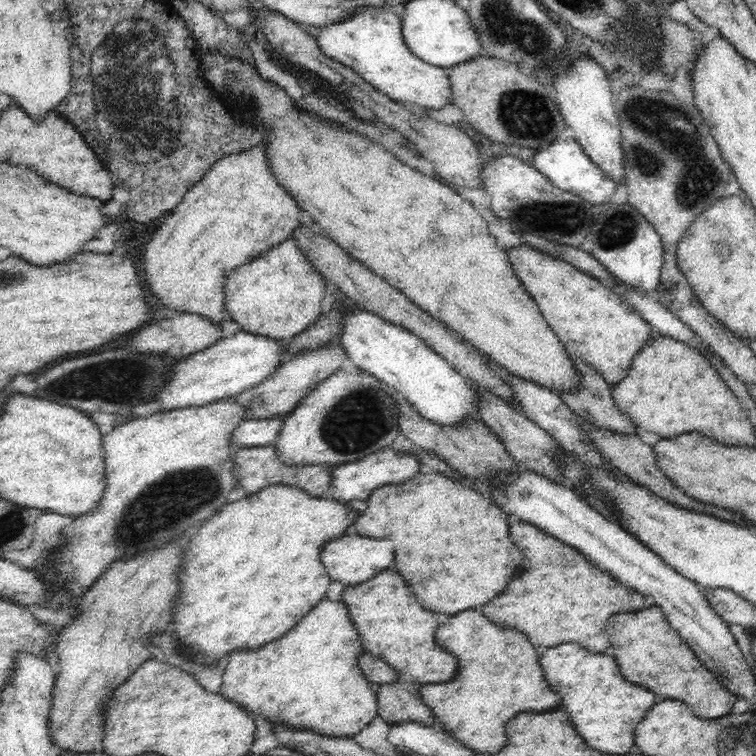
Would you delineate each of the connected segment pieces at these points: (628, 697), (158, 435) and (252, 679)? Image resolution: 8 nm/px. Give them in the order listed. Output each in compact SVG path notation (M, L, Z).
M572 642L548 648L540 656L540 664L548 684L562 696L562 706L588 746L606 754L632 752L634 730L656 702L650 690L626 682L612 656L592 654Z
M235 397L209 402L204 406L191 406L178 410L150 412L142 418L120 423L102 438L104 447L104 473L106 490L95 510L76 517L72 526L62 530L66 542L54 552L58 560L58 582L72 592L70 600L76 601L97 582L100 574L108 570L114 560L133 557L176 542L182 536L190 540L220 508L226 504L226 496L236 487L232 432L246 420L246 407L238 405Z
M324 597L278 640L256 651L240 650L229 654L219 694L239 704L248 713L260 714L276 725L290 725L290 729L310 729L310 732L327 737L351 737L379 716L376 693L358 665L358 658L364 650L346 605L341 600Z

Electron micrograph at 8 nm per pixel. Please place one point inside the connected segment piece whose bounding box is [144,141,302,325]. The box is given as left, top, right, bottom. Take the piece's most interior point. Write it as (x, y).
(238, 210)

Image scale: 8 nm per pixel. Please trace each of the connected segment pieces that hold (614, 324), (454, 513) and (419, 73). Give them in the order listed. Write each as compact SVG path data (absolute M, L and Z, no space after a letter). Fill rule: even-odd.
M512 246L504 251L510 259L516 276L536 301L540 313L550 324L550 328L556 332L567 352L575 354L584 362L592 365L594 370L601 374L610 385L620 382L630 370L635 354L638 354L638 350L642 350L642 344L654 335L648 322L645 322L632 307L629 307L618 292L604 286L597 278L578 270L569 262L552 258L533 246Z
M420 472L408 478L406 482L387 483L386 486L376 488L368 496L367 504L368 508L355 520L358 535L389 539L390 542L394 542L394 558L398 558L398 570L402 570L402 578L410 582L410 588L414 590L418 602L422 602L426 610L432 610L442 616L444 614L452 616L462 610L482 606L490 602L490 598L498 596L520 570L522 552L516 546L512 546L508 538L511 521L506 512L481 491L465 486L464 483L454 482L453 479L446 478L446 475ZM406 520L418 520L418 522L410 522L416 526L406 528Z
M386 7L358 9L354 16L338 21L334 26L326 26L324 30L310 30L306 27L304 30L314 37L322 54L348 67L372 86L384 90L392 100L417 104L427 111L440 110L447 104L452 104L448 72L410 53L404 43L400 16L386 10Z

